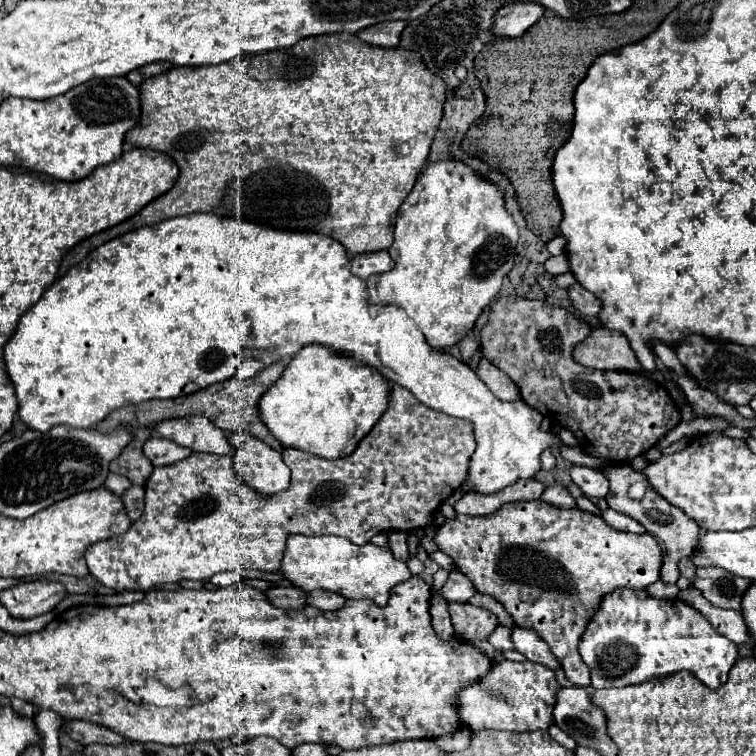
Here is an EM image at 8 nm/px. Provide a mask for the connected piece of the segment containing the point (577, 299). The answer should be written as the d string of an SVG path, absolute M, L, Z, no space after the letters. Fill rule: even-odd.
M572 284L568 288L568 296L570 296L574 308L580 314L584 314L584 316L590 316L592 318L592 316L596 316L602 310L602 302L592 292L584 290L580 284Z

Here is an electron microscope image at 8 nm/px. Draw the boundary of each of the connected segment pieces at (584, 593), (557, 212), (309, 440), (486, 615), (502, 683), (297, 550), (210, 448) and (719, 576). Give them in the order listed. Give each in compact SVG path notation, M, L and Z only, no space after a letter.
M544 500L510 502L510 504L504 504L500 510L496 510L496 512L490 514L490 516L464 516L464 514L458 514L456 518L446 520L442 526L438 526L438 530L436 530L436 534L434 534L432 540L436 542L436 546L438 546L442 552L446 552L446 554L454 560L454 564L458 566L458 570L464 572L464 574L472 580L472 584L476 586L478 592L494 596L500 604L504 604L504 608L512 614L512 618L514 618L514 622L516 622L518 626L536 630L538 636L542 636L542 638L550 644L552 654L554 654L554 656L558 658L558 662L562 664L562 670L566 672L568 680L574 682L576 686L590 686L590 672L588 672L588 666L584 664L584 660L582 660L580 654L578 654L578 642L580 642L580 638L582 638L582 634L584 634L584 630L586 630L586 626L588 626L588 622L590 622L590 618L592 618L594 612L598 610L602 598L604 598L608 592L616 590L616 588L644 590L648 584L652 584L652 582L658 580L658 576L660 576L660 566L662 566L662 548L658 546L658 542L656 542L654 536L650 536L650 534L646 534L646 532L644 532L644 534L622 532L622 530L616 530L616 528L608 526L600 516L594 516L594 514L584 512L584 510L580 510L580 508L572 508L572 510L556 508L556 506L546 504Z
M622 12L588 20L564 20L556 14L544 14L532 28L526 30L524 36L496 38L476 56L474 74L480 80L480 88L486 96L486 112L468 128L460 148L486 162L490 168L500 170L512 182L524 220L540 240L548 242L560 234L558 226L562 220L562 208L550 180L550 168L554 162L554 152L558 152L558 148L562 148L562 144L570 138L574 118L572 96L588 72L586 64L610 50L638 42L648 34L650 24L642 24L642 20L634 20L634 16L622 16Z
M308 344L258 402L258 416L284 446L320 458L344 458L372 430L388 406L388 384L380 372L352 358Z
M470 602L450 604L450 616L454 632L470 642L488 640L488 636L498 626L498 618L490 610L474 606Z
M494 662L492 670L476 686L460 692L460 722L464 728L476 732L484 728L508 730L508 732L532 732L548 730L554 724L554 700L560 684L554 670L536 662Z
M292 534L286 544L286 552L282 558L284 576L292 580L304 592L322 588L342 594L344 598L368 598L378 606L384 606L390 598L390 590L406 582L412 572L408 570L404 560L394 558L390 548L376 548L376 544L354 544L346 538L338 536L302 536Z
M186 416L186 418L174 418L164 420L158 424L152 424L152 432L158 436L176 442L180 446L186 446L194 452L210 452L210 454L234 454L234 448L230 448L228 436L214 426L206 416Z
M698 568L692 582L692 586L698 588L702 596L714 606L732 610L740 610L740 602L748 584L750 580L730 576L730 572L726 572L724 568Z

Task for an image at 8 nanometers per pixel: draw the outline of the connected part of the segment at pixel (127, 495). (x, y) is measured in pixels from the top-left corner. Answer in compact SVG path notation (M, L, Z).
M130 486L122 496L124 508L128 508L130 520L138 520L144 512L144 488L142 486Z

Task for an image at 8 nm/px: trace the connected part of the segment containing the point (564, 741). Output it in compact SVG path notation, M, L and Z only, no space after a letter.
M552 726L548 732L550 732L550 736L552 736L558 744L562 744L562 746L566 746L566 748L570 748L570 750L576 750L576 742L574 742L566 732L562 732L558 726Z

